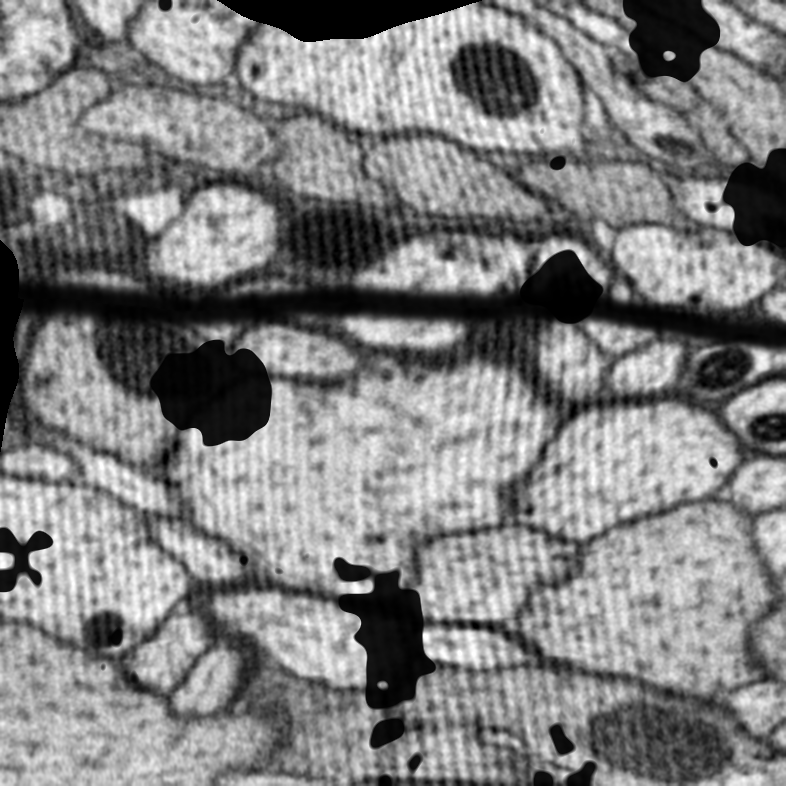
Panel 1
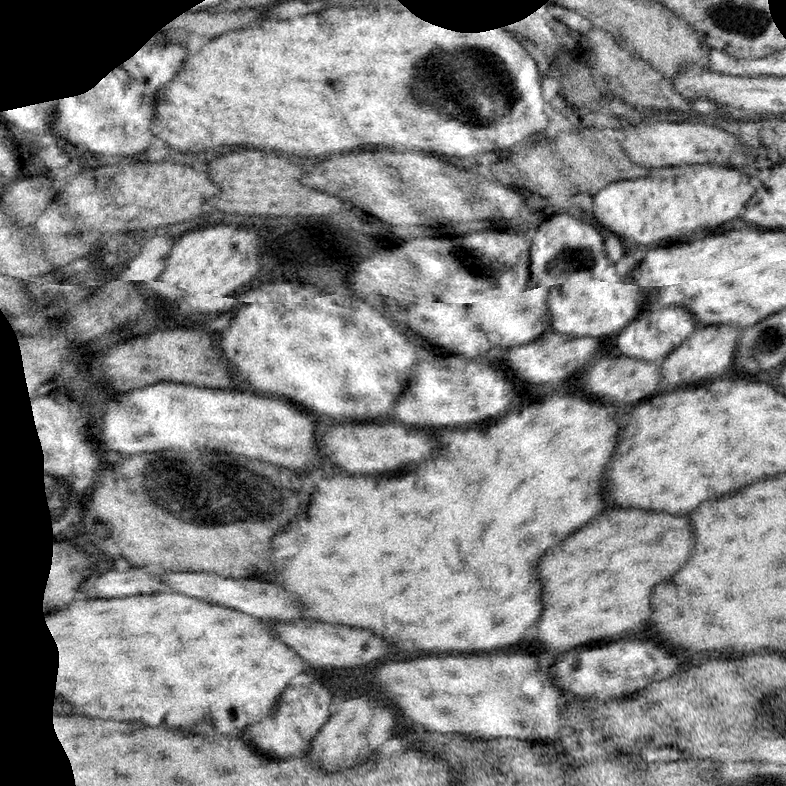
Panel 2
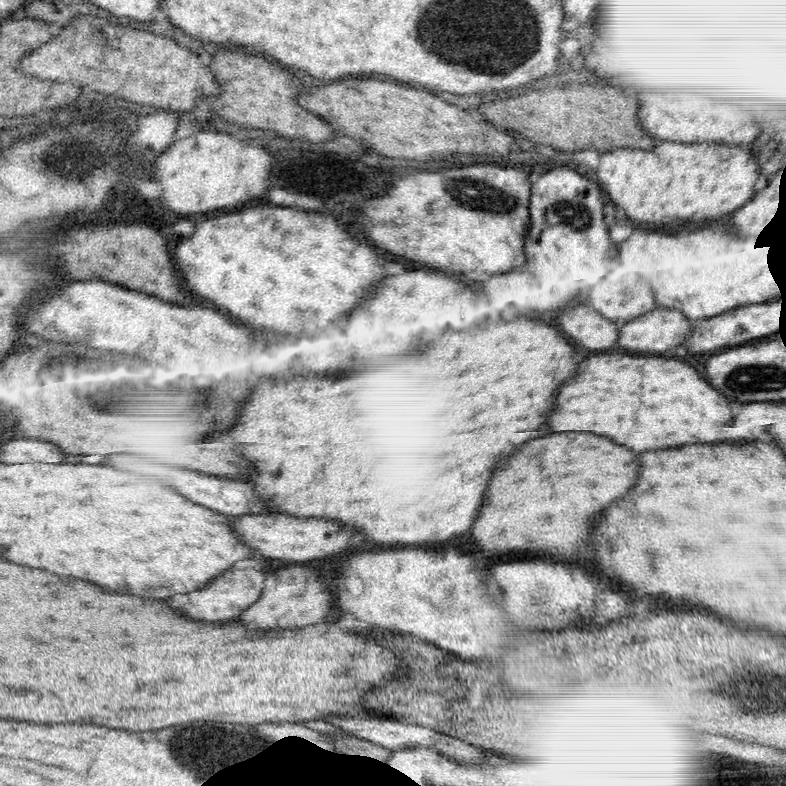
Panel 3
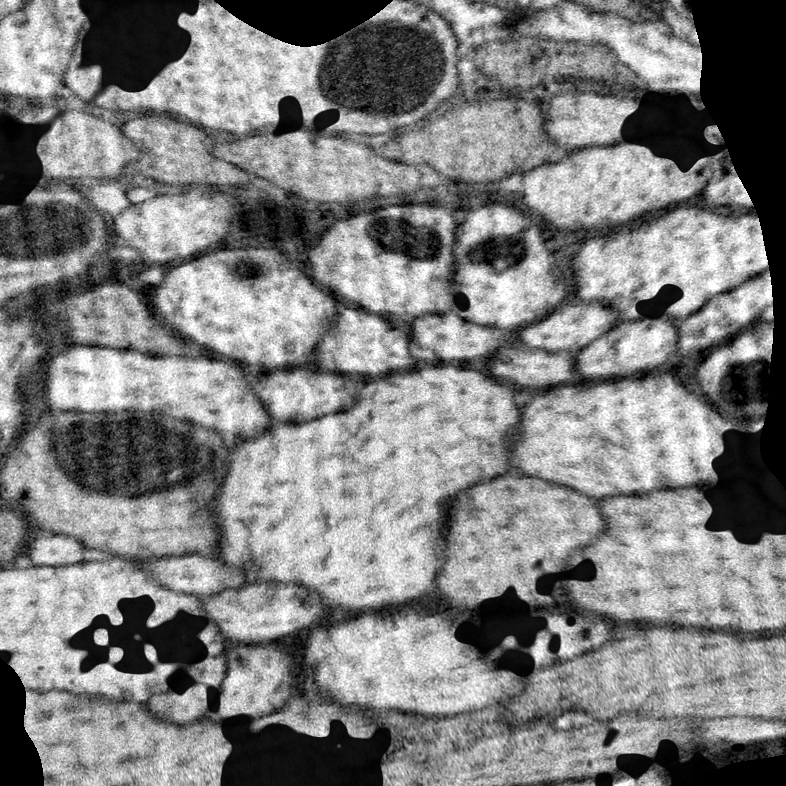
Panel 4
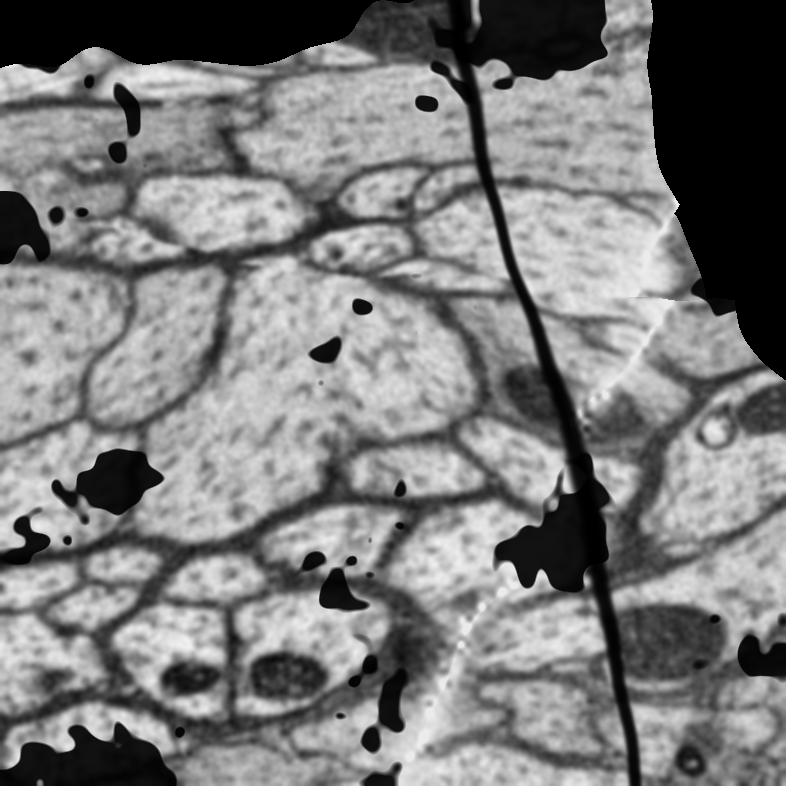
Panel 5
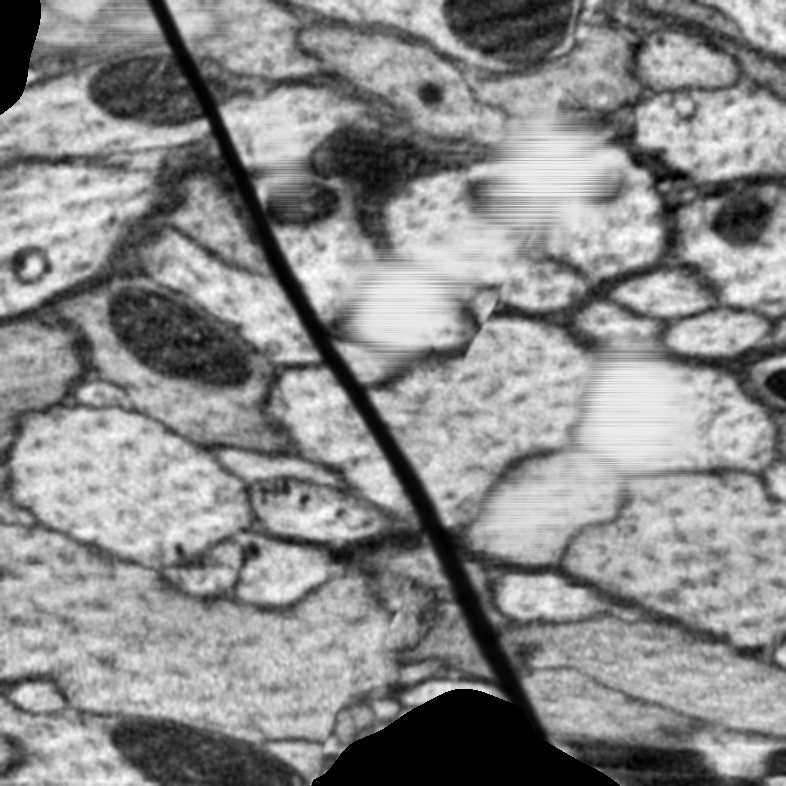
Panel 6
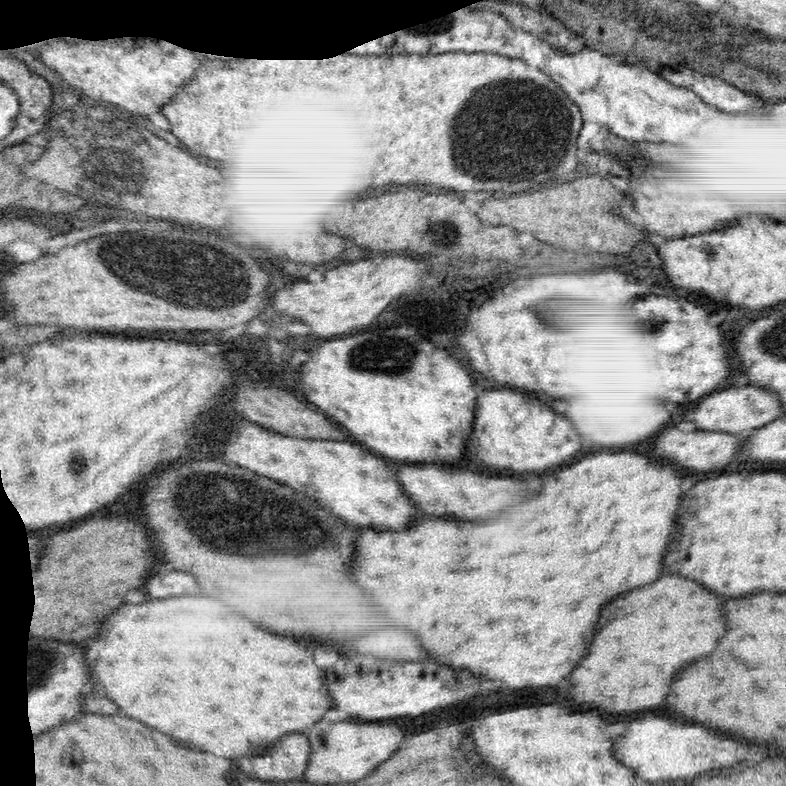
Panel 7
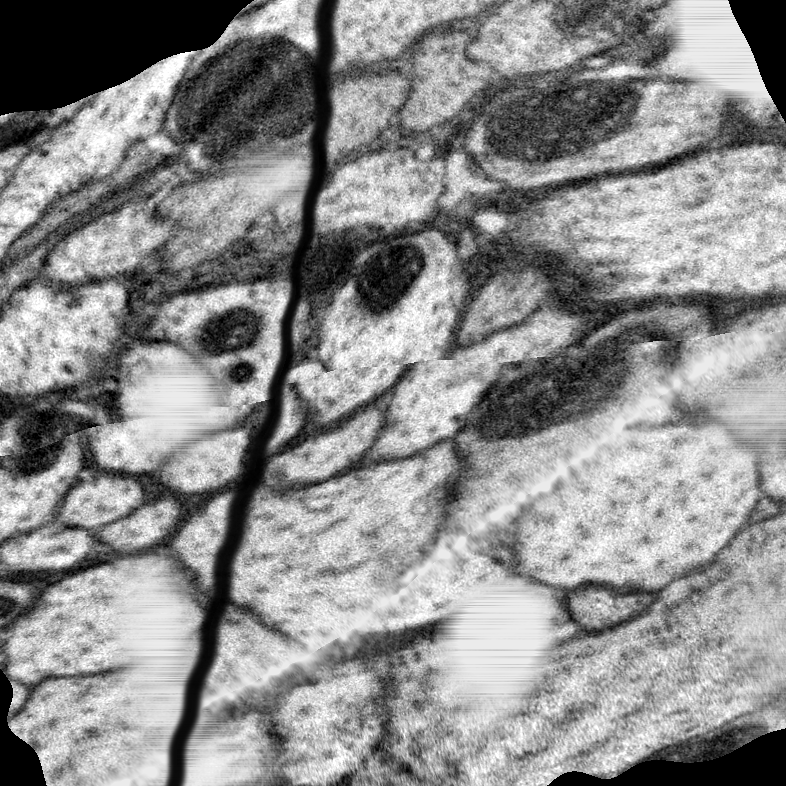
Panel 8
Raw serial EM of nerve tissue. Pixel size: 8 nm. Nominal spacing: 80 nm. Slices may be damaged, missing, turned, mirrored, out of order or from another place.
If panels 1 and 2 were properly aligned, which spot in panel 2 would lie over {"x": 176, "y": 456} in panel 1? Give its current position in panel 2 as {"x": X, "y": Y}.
{"x": 254, "y": 565}

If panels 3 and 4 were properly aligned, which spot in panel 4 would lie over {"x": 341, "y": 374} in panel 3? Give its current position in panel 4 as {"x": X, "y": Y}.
{"x": 288, "y": 421}

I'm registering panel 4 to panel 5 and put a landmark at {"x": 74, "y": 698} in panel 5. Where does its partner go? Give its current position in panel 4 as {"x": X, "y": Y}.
{"x": 627, "y": 220}

